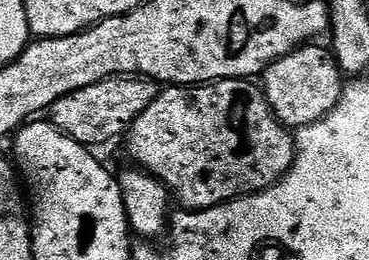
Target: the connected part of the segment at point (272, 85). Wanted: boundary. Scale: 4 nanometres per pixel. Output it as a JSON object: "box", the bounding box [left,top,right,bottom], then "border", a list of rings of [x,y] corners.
{"box":[262,43,342,127],"border":[[[305,43],[299,49],[291,49],[262,74],[264,97],[280,124],[285,127],[312,125],[320,121],[340,98],[342,74],[336,65],[336,58],[327,48],[319,49],[316,45],[319,44]]]}

